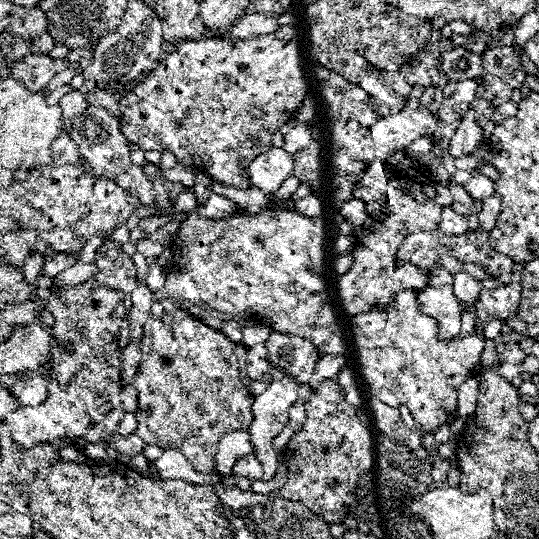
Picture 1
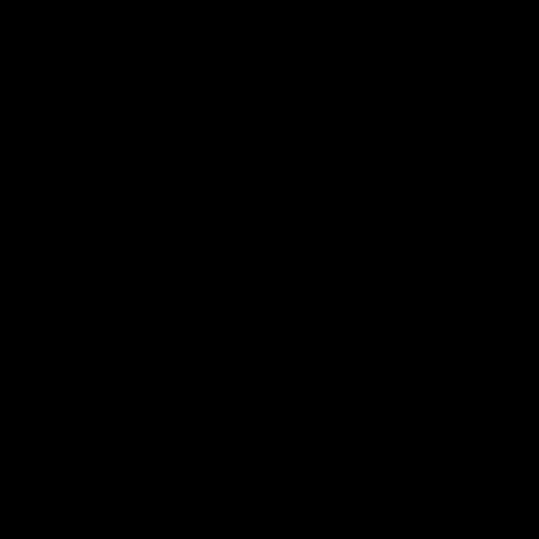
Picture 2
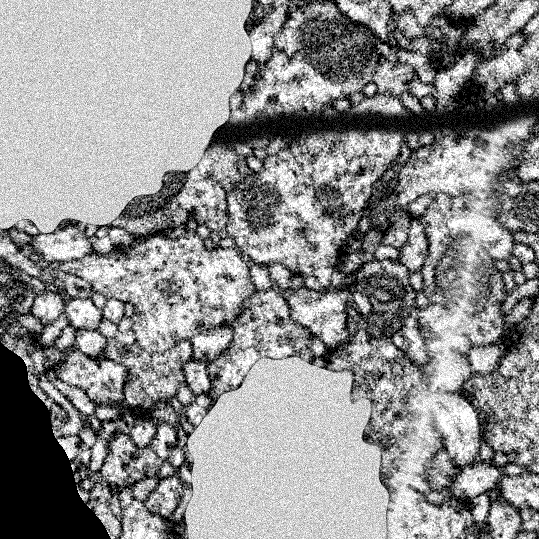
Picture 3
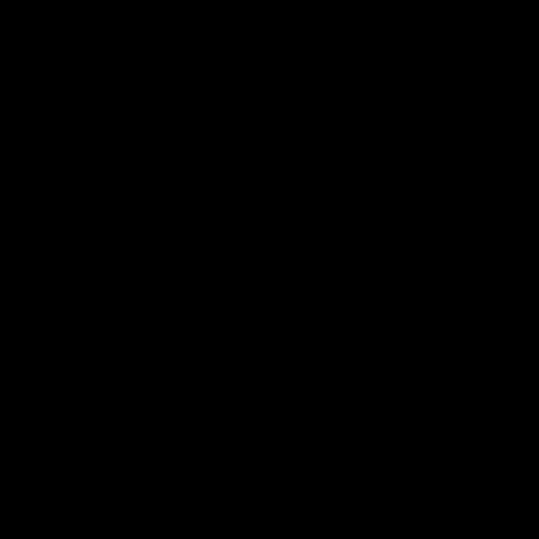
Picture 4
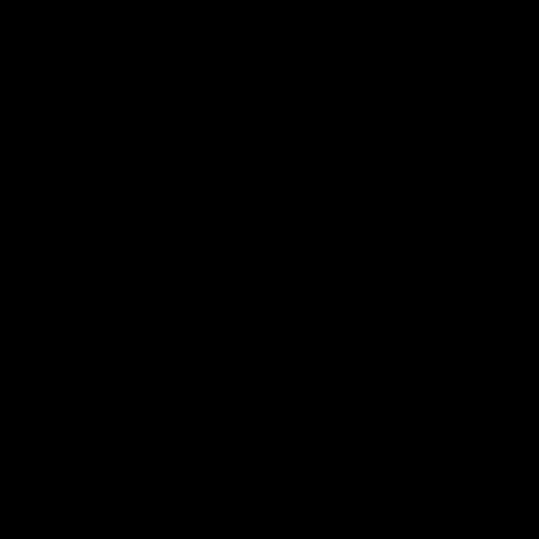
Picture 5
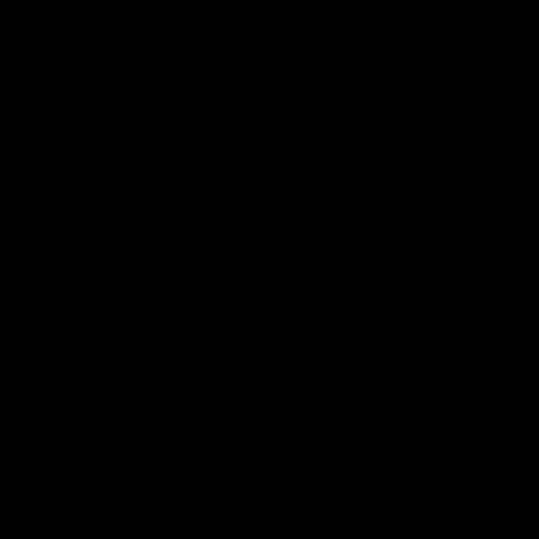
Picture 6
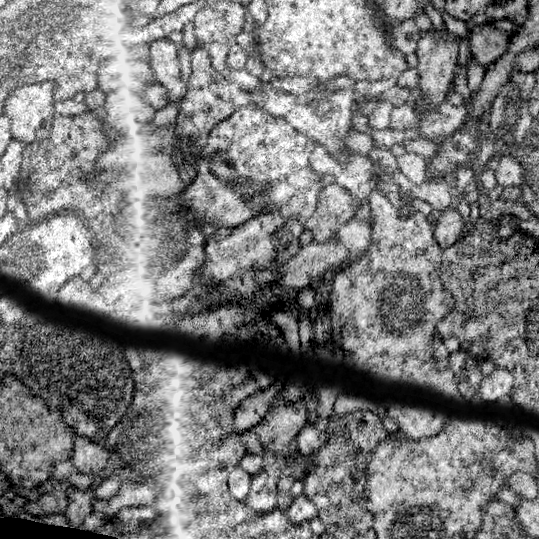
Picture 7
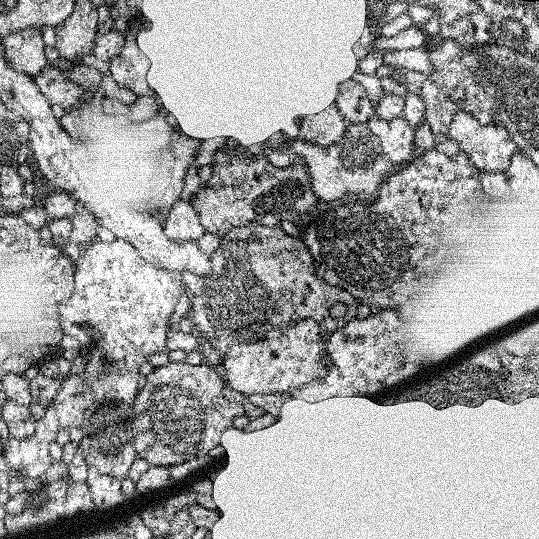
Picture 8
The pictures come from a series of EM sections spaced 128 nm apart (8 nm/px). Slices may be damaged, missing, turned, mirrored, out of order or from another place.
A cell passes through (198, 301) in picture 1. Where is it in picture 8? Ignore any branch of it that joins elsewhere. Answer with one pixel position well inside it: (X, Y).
(375, 357)

